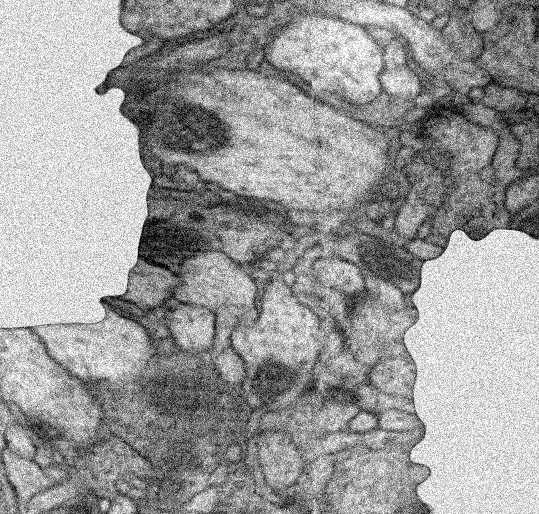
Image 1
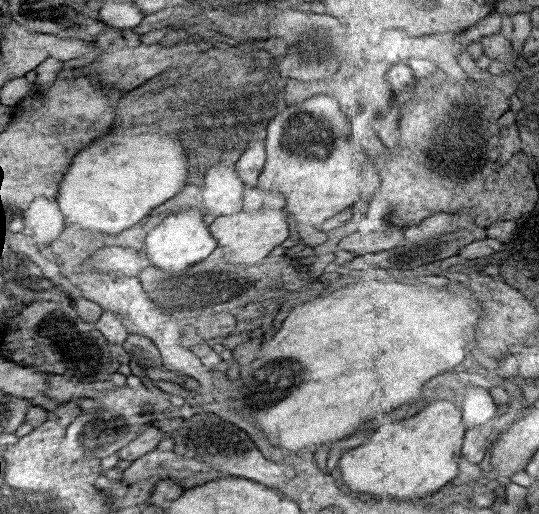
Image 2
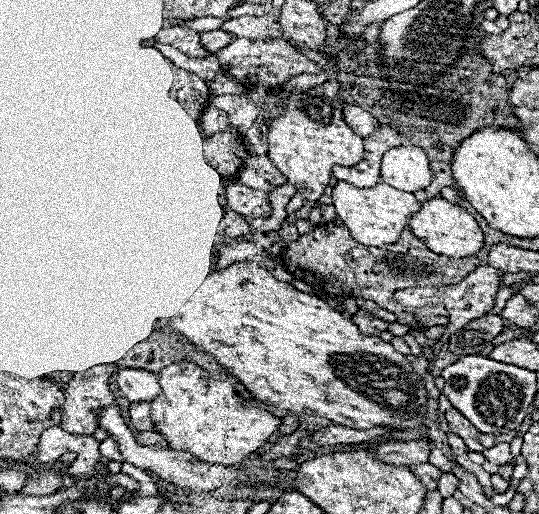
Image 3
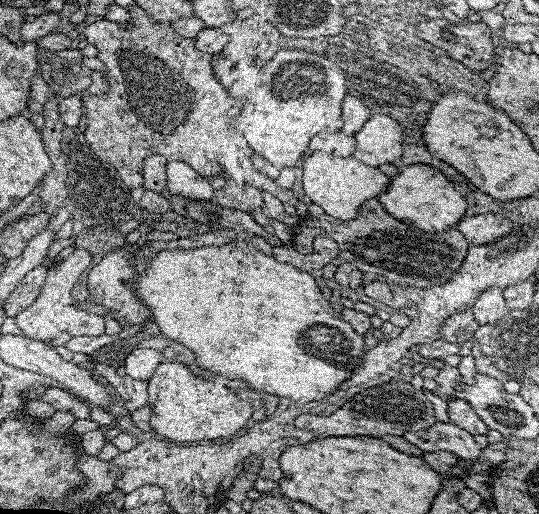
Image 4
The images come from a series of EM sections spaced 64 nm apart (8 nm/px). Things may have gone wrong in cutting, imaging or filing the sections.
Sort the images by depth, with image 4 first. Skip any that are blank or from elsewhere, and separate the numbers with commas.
4, 2, 1, 3

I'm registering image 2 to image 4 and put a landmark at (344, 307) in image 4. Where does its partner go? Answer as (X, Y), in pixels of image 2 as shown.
(260, 341)

